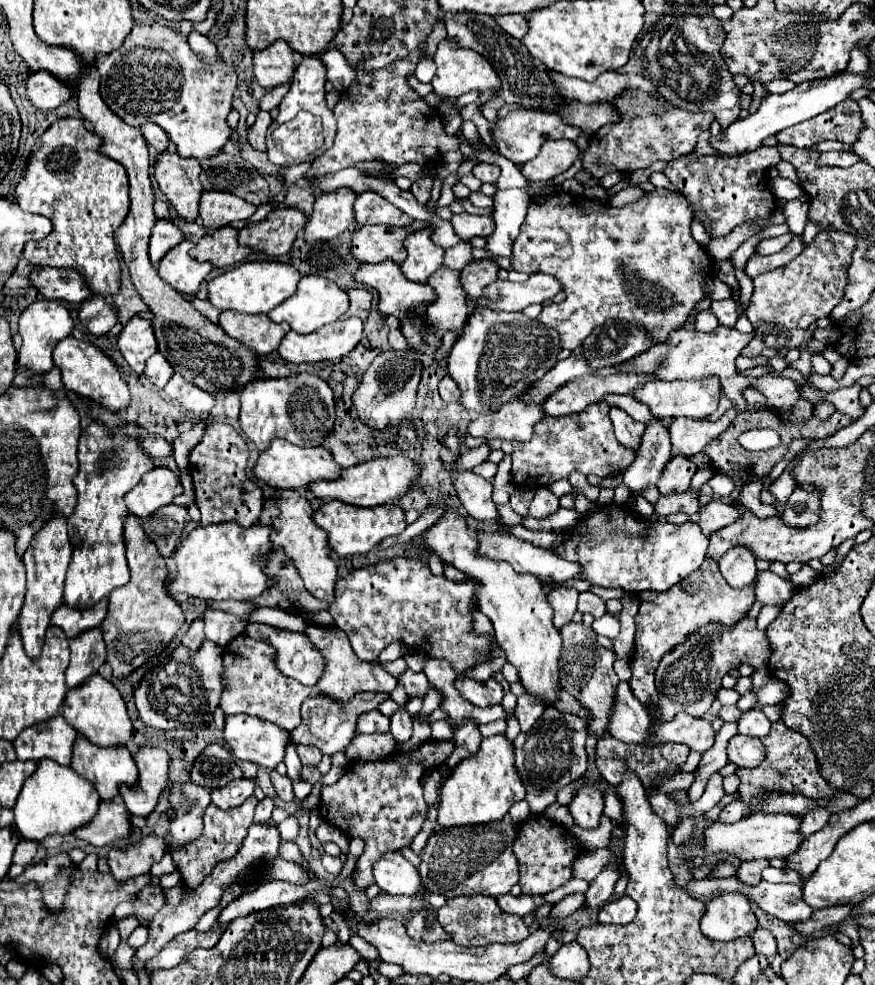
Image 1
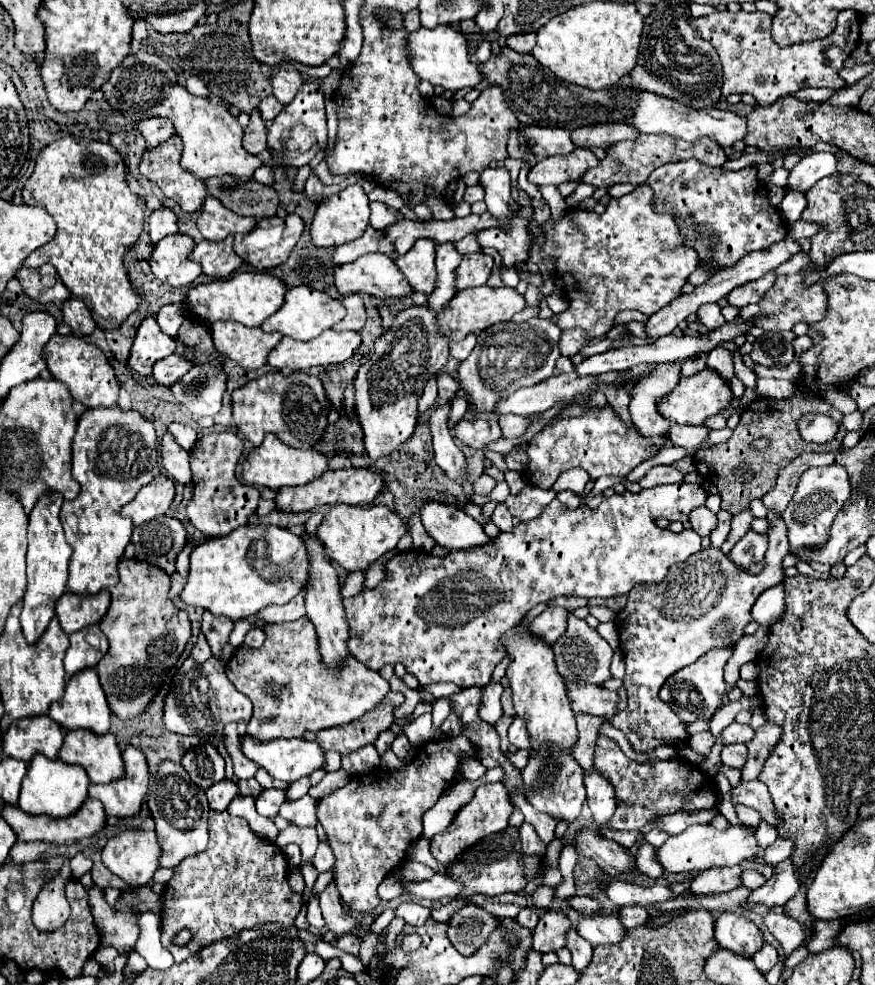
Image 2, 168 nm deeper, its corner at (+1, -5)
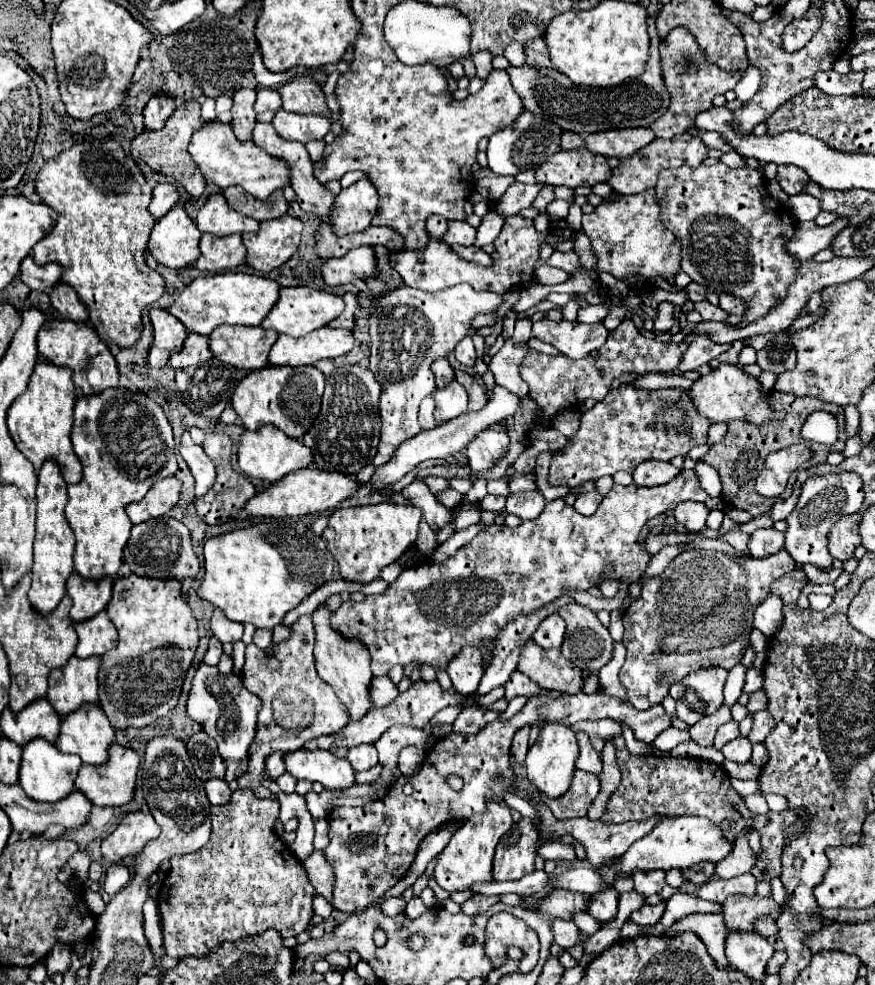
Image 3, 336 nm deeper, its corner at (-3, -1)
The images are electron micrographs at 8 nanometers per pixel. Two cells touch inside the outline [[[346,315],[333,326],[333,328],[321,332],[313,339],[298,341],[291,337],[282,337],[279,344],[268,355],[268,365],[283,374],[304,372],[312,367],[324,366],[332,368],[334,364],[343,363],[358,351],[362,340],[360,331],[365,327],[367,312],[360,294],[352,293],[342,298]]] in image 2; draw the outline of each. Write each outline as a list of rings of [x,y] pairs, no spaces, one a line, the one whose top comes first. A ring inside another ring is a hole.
[[[352,293],[342,298],[343,306],[346,308],[346,315],[333,326],[335,331],[352,330],[360,332],[365,327],[367,312],[360,294]]]
[[[332,328],[309,340],[298,341],[284,336],[269,353],[268,365],[283,374],[304,372],[318,366],[332,368],[334,364],[343,363],[343,361],[353,357],[361,343],[360,332],[352,330],[335,331]]]

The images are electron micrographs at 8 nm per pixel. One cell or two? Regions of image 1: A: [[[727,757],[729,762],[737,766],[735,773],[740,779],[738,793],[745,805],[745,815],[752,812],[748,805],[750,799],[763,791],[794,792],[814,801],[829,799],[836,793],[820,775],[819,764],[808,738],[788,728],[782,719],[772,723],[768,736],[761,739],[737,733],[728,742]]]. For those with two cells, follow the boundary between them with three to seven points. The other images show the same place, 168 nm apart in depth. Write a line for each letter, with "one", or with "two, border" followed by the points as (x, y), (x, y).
A: two, border (761, 739), (764, 757), (760, 763), (752, 767), (737, 768)

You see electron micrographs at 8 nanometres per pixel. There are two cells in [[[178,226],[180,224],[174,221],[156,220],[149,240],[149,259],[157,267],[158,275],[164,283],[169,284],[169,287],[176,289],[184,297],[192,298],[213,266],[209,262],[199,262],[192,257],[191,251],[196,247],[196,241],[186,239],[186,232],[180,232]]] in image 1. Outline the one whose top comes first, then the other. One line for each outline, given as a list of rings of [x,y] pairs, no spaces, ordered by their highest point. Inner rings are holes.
[[[156,220],[152,227],[149,240],[149,259],[153,265],[157,266],[168,250],[185,240],[186,232],[180,232],[180,224],[170,220]]]
[[[185,238],[176,247],[168,250],[156,266],[164,283],[189,298],[195,297],[202,281],[213,269],[209,262],[199,262],[192,257],[191,251],[195,247],[196,241]]]

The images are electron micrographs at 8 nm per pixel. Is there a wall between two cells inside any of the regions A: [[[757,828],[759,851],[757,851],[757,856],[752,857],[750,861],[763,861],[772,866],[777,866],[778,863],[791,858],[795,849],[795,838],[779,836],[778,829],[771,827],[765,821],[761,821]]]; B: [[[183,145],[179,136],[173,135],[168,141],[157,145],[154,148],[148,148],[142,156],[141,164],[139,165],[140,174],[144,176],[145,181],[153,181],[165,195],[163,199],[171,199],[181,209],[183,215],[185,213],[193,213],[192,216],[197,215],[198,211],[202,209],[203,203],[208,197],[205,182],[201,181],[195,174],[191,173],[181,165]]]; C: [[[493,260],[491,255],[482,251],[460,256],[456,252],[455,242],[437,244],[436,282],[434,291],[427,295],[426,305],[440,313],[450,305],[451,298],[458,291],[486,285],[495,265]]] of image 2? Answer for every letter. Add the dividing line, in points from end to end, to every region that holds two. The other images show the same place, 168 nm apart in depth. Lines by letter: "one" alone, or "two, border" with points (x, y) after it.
A: two, border (778, 835), (763, 851), (763, 856), (761, 858), (757, 856)
B: one
C: two, border (462, 256), (456, 269), (455, 285), (458, 290)

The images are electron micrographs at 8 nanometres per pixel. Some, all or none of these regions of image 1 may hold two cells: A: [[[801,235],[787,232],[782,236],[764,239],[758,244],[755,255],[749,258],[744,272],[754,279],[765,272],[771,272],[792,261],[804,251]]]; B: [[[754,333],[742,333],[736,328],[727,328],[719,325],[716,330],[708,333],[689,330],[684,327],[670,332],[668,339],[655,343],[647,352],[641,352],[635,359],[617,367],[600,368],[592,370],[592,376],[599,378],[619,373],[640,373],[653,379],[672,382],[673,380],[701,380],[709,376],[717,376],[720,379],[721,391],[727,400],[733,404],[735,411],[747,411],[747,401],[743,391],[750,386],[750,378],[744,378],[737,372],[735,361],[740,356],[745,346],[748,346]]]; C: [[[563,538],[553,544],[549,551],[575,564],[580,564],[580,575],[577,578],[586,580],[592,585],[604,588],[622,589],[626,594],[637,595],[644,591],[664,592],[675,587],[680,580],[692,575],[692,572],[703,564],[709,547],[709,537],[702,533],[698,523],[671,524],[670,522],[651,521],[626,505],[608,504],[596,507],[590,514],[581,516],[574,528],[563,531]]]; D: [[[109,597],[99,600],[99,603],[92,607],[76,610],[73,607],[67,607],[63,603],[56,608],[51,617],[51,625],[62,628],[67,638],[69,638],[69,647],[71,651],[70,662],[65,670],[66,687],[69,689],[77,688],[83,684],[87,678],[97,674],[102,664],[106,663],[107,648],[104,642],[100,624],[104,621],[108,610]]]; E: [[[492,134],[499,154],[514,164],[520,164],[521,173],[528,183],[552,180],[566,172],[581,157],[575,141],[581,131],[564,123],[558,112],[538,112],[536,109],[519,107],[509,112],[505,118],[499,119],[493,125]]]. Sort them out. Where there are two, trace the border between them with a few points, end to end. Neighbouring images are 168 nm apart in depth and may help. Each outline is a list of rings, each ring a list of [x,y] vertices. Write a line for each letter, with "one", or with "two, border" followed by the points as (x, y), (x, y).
A: two, border (795, 235), (780, 251), (768, 255), (760, 253), (755, 255)
B: one
C: one
D: two, border (98, 627), (82, 631), (69, 639)
E: two, border (574, 141), (564, 138), (548, 139), (533, 157), (521, 165)

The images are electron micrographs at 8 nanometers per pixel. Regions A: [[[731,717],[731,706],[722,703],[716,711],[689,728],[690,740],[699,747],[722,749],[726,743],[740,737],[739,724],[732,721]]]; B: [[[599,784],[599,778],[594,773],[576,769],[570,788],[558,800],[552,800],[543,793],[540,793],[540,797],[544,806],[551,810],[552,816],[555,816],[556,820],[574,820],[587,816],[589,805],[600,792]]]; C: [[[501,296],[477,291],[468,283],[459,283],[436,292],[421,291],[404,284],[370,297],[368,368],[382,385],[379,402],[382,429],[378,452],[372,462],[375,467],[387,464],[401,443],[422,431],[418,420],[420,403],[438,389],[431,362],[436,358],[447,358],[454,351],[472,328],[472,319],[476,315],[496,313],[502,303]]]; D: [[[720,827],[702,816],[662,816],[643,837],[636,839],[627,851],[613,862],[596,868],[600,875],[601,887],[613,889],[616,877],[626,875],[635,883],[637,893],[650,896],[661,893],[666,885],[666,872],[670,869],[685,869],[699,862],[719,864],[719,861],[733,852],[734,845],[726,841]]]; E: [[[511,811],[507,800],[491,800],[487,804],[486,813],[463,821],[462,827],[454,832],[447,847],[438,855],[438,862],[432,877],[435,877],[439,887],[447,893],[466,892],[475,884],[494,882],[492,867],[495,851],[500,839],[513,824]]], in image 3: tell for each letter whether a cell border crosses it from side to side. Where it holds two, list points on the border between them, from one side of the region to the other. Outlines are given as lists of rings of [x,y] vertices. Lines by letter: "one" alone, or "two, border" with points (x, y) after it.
A: two, border (731, 721), (728, 720), (718, 727), (712, 746)
B: one
C: one
D: two, border (665, 872), (661, 868), (651, 868), (648, 871), (636, 870), (629, 876)
E: one

